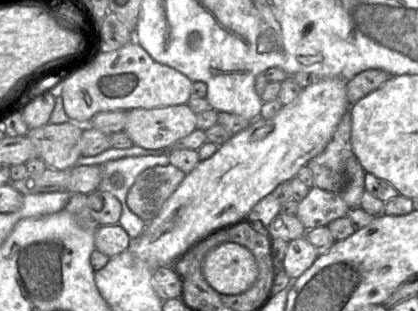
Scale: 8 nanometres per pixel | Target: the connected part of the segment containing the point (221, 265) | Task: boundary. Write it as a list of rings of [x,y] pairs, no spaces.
[[[211,242],[202,262],[202,274],[219,294],[238,295],[256,281],[258,266],[251,251],[237,243]]]

